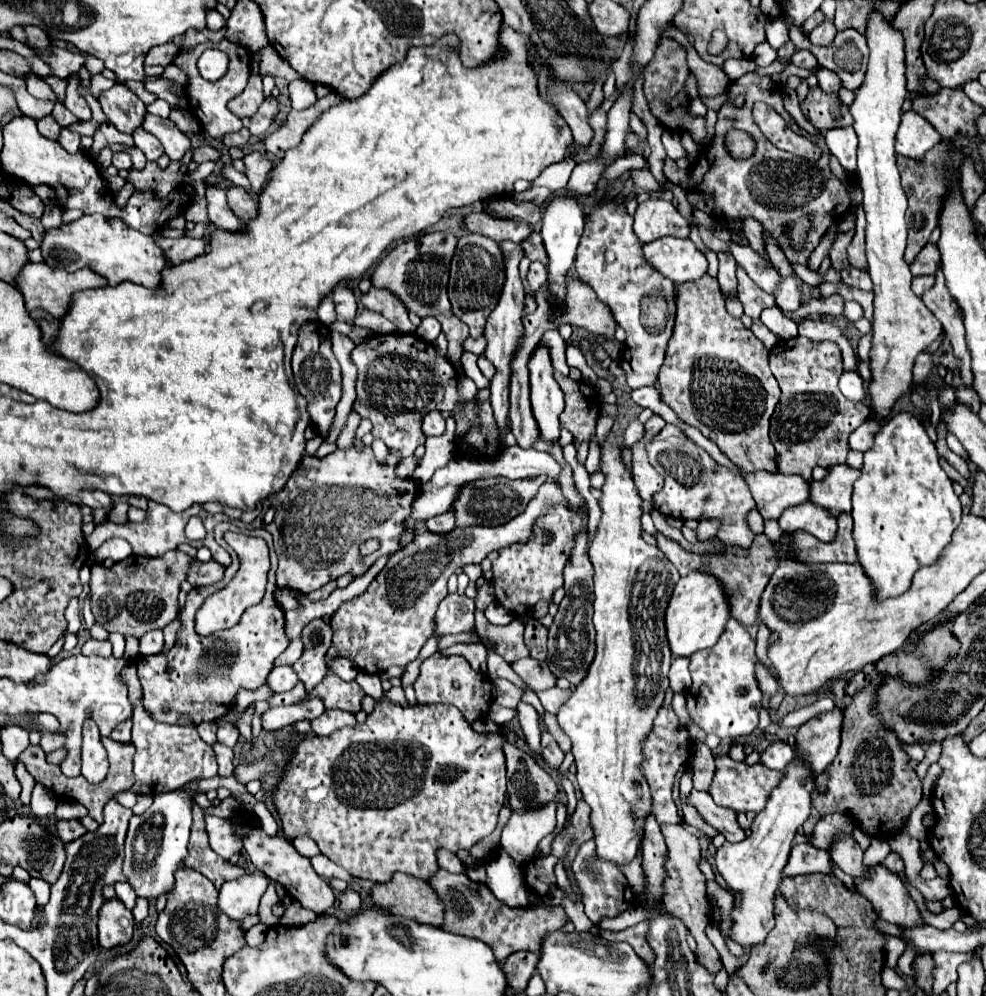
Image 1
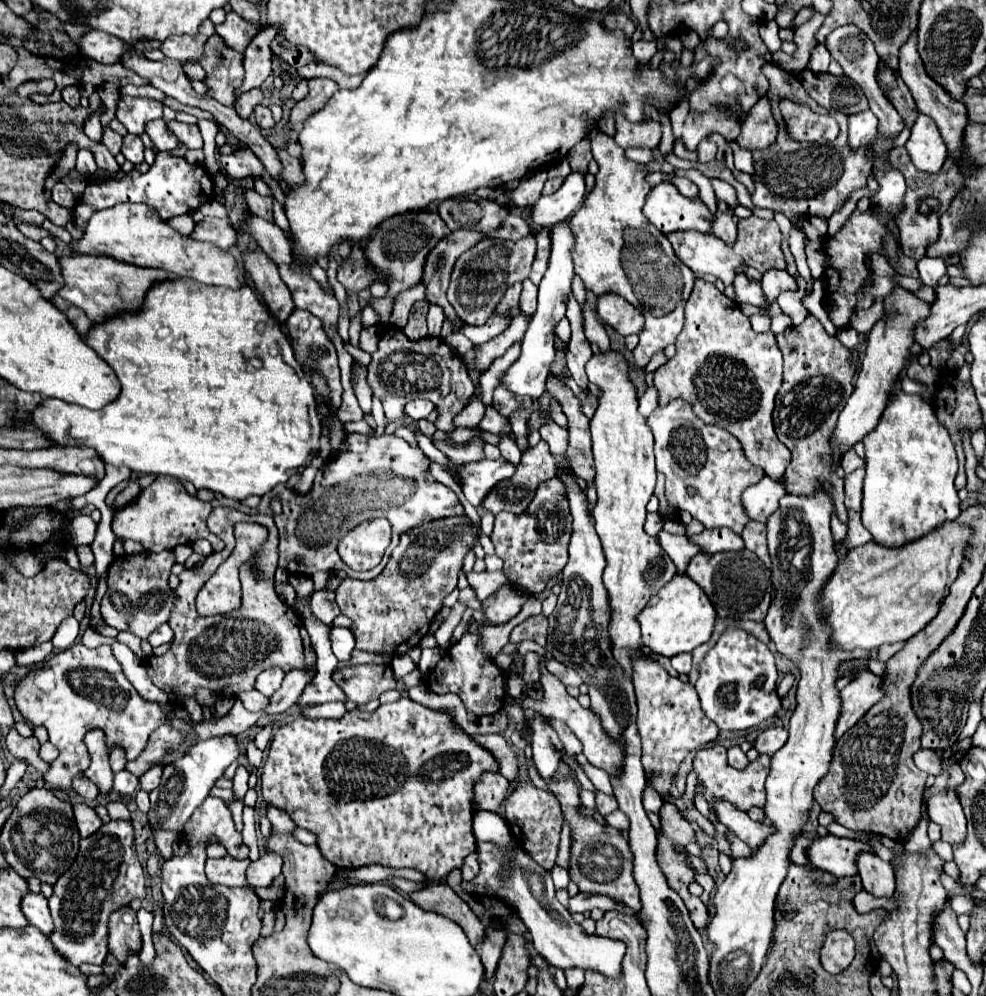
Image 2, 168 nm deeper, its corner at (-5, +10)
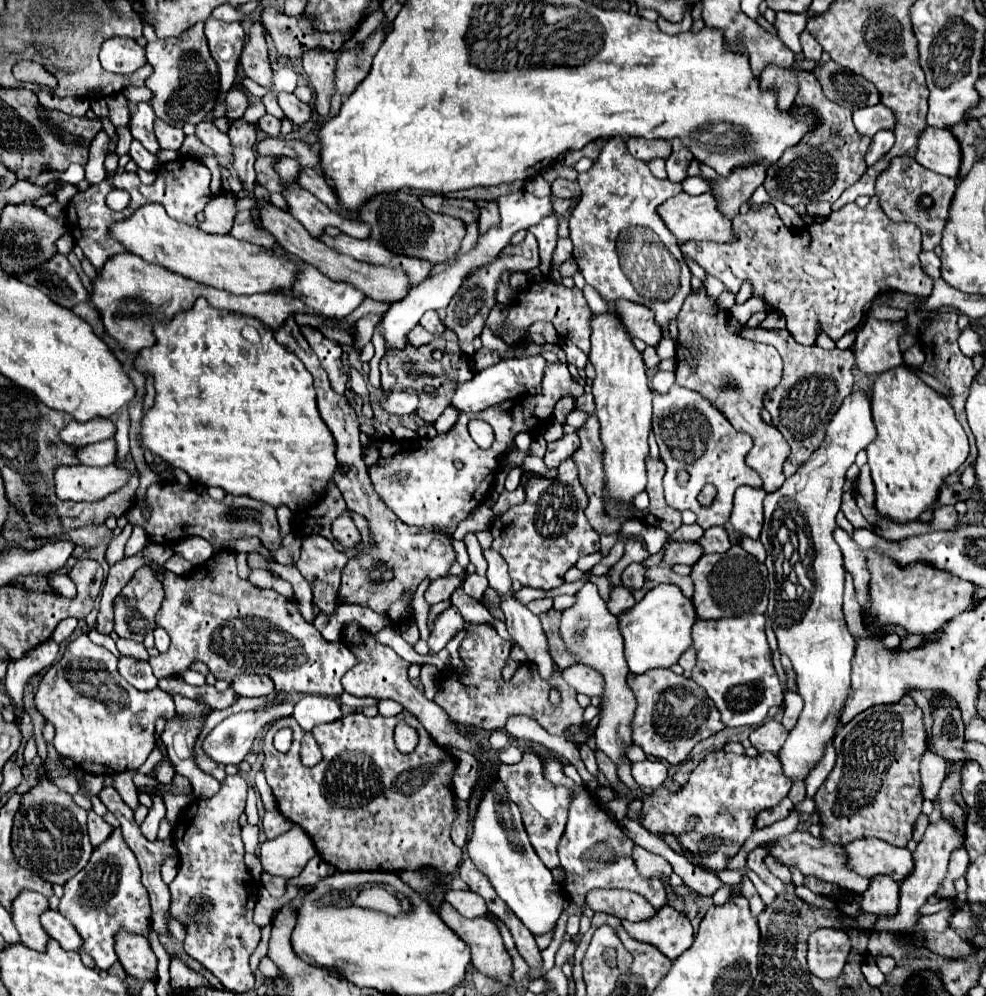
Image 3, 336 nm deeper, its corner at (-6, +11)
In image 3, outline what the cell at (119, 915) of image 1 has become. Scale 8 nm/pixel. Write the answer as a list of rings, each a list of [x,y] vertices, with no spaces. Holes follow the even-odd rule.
[[[121,932],[115,944],[115,952],[127,974],[139,980],[157,978],[157,956],[153,954],[147,940],[143,940],[143,936]]]

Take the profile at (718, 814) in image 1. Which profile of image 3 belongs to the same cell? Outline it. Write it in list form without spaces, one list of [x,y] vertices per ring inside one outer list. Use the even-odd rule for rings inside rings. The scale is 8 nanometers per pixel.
[[[795,830],[789,836],[777,838],[773,842],[773,846],[771,846],[771,856],[777,856],[777,860],[783,860],[785,866],[797,866],[805,876],[807,874],[819,876],[819,880],[827,880],[827,882],[837,884],[839,888],[845,888],[845,890],[855,892],[855,894],[863,894],[869,888],[869,884],[871,884],[871,878],[859,876],[857,872],[853,872],[847,866],[847,852],[845,852],[843,846],[823,844],[823,840],[813,838],[809,832]]]

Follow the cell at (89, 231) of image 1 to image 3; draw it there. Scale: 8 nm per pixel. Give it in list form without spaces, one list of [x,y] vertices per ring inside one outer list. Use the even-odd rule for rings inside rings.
[[[147,204],[135,210],[129,220],[113,226],[113,236],[131,254],[137,254],[147,262],[163,264],[177,274],[231,294],[291,290],[299,272],[299,266],[293,260],[287,260],[287,256],[279,256],[273,250],[245,240],[237,240],[229,234],[207,234],[201,228],[175,222],[167,216],[161,204]]]

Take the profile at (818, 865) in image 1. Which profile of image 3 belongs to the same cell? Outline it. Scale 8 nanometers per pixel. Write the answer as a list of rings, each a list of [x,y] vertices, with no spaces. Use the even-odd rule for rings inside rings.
[[[855,840],[855,844],[847,844],[845,846],[849,860],[851,860],[851,868],[855,868],[855,872],[859,872],[861,876],[873,878],[873,876],[891,876],[897,884],[901,884],[905,880],[905,876],[909,876],[913,872],[913,854],[907,848],[897,848],[891,846],[883,840]]]

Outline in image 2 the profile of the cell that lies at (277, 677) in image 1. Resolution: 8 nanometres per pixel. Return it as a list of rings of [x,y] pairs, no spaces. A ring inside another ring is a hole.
[[[270,667],[270,669],[266,669],[266,671],[262,671],[262,673],[258,675],[258,679],[256,679],[256,689],[258,689],[260,693],[264,693],[266,697],[270,697],[270,695],[278,689],[278,685],[282,683],[282,677],[284,677],[284,671],[282,671],[282,669]]]

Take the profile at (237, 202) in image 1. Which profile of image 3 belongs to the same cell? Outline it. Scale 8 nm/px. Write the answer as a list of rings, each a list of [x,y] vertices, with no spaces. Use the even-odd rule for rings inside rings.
[[[271,202],[269,204],[263,204],[261,206],[261,220],[263,220],[263,226],[277,238],[277,242],[287,250],[291,252],[293,256],[299,256],[303,262],[315,266],[319,272],[323,272],[325,276],[329,276],[331,280],[343,280],[347,284],[353,284],[355,288],[367,292],[369,298],[373,300],[379,300],[379,302],[397,302],[397,300],[403,300],[409,290],[411,290],[411,284],[409,284],[409,278],[407,278],[407,272],[403,268],[389,268],[389,266],[375,266],[375,264],[367,264],[367,262],[359,262],[351,256],[345,256],[345,254],[339,254],[335,250],[331,250],[329,246],[325,246],[323,242],[319,242],[317,238],[313,238],[299,220],[295,220],[289,212],[283,212],[279,208],[275,208]]]

